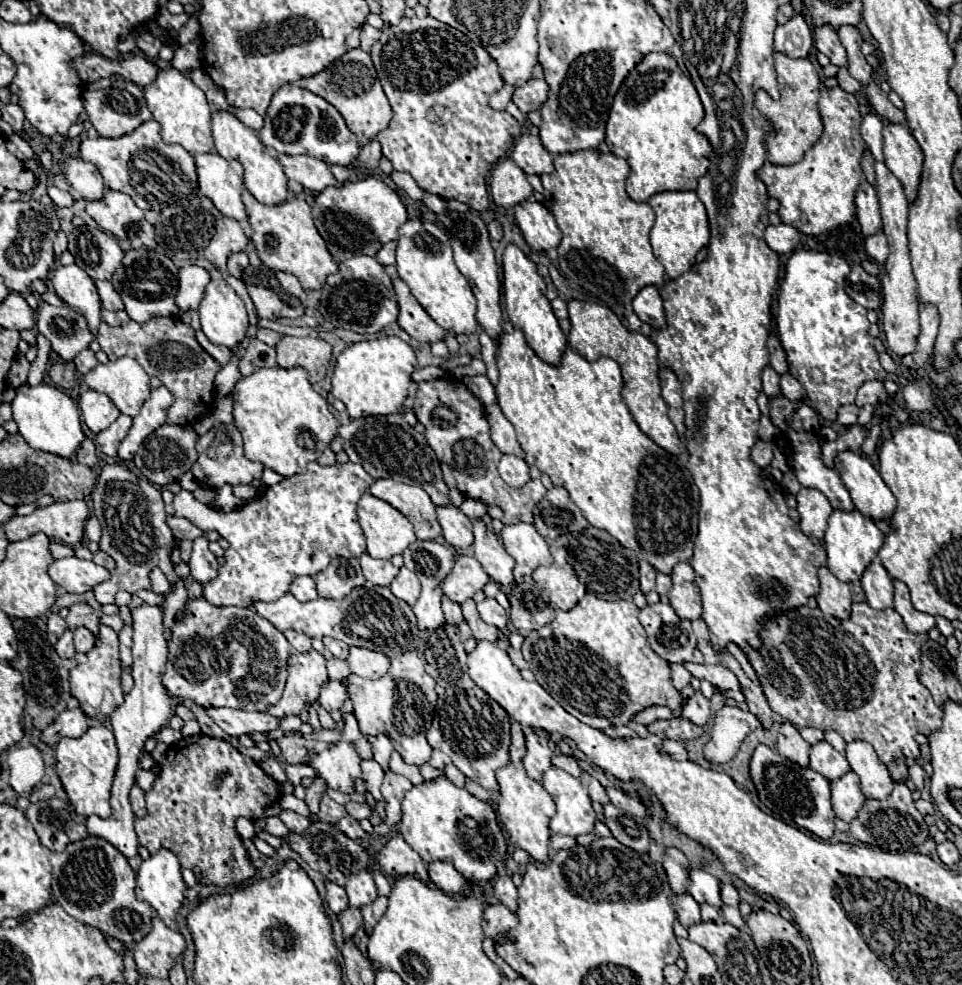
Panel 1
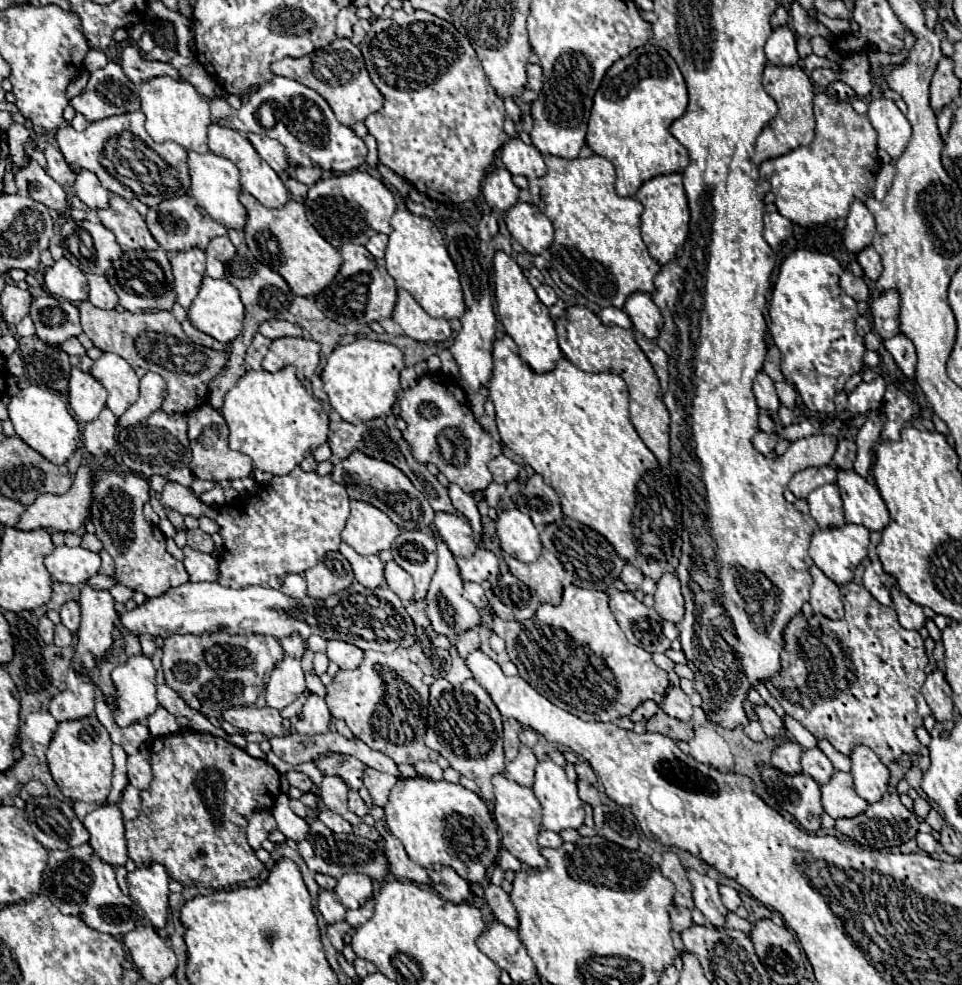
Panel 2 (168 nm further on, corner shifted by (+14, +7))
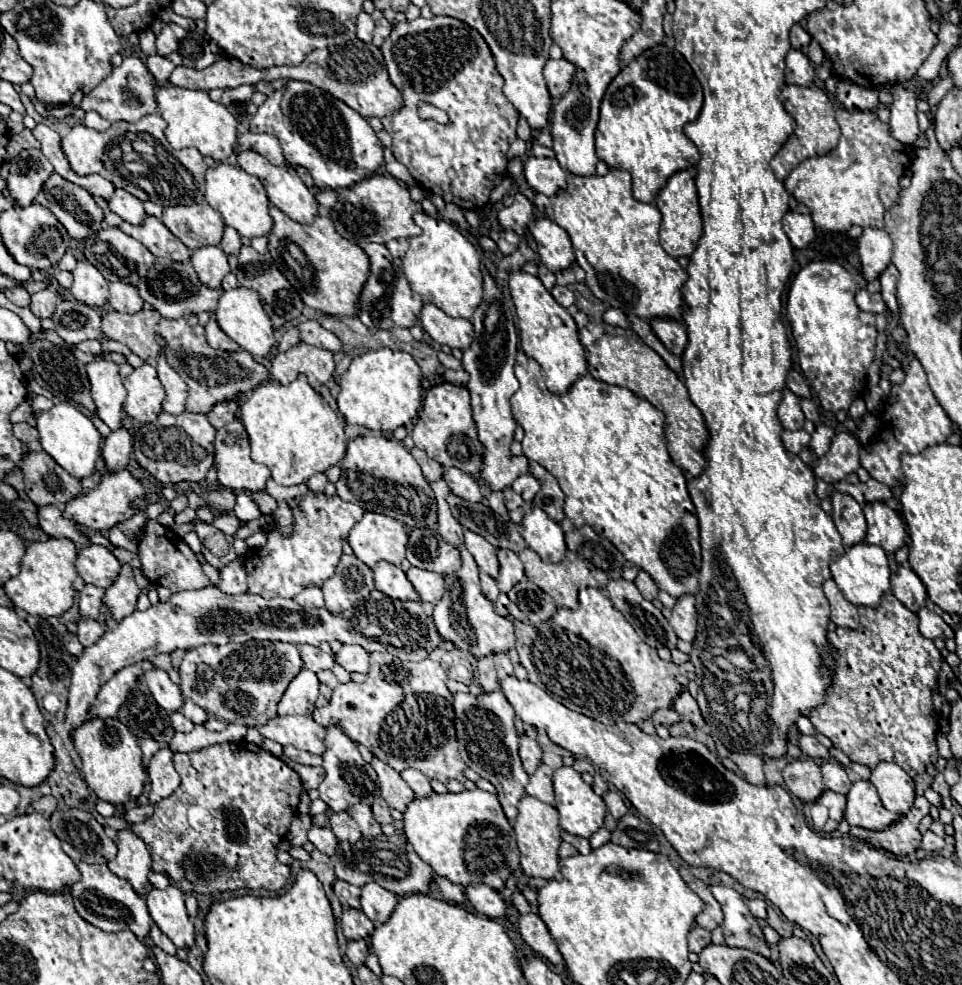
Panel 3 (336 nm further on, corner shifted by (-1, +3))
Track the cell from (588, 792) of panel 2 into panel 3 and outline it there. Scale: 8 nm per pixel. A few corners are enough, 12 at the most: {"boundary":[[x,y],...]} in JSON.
{"boundary":[[608,791],[604,801],[612,817],[620,819],[628,813],[618,793]]}

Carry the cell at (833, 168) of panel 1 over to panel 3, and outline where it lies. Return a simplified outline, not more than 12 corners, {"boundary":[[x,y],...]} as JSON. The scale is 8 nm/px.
{"boundary":[[838,109],[840,143],[784,187],[816,227],[884,227],[914,147]]}

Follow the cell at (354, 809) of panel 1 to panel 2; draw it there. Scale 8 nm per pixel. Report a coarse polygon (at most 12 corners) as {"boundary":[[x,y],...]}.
{"boundary":[[349,791],[349,811],[363,817],[367,805],[357,791]]}

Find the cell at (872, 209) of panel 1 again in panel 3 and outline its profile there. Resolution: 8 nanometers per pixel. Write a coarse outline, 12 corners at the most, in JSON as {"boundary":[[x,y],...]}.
{"boundary":[[882,229],[858,239],[862,273],[874,281],[890,265],[892,241]]}

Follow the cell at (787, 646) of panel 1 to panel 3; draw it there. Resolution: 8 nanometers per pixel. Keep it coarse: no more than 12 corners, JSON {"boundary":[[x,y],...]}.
{"boundary":[[892,593],[860,607],[814,727],[854,763],[938,761],[942,655]]}

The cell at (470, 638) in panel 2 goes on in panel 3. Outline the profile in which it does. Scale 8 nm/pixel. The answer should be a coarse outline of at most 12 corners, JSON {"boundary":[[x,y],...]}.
{"boundary":[[492,657],[476,659],[476,679],[484,691],[498,689]]}

